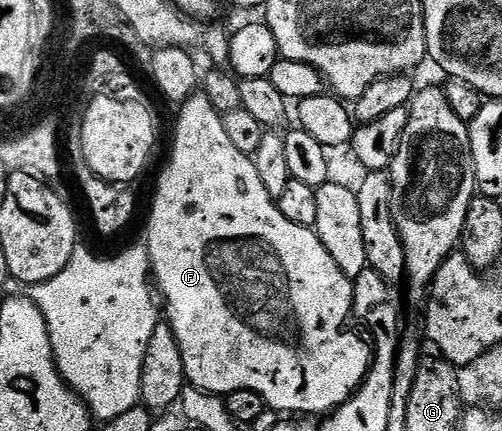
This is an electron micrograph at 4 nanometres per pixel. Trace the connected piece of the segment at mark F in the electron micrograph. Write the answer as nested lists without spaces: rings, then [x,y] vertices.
[[[204,94],[191,96],[177,109],[177,112],[178,125],[174,128],[174,149],[170,152],[170,161],[167,162],[166,169],[158,180],[158,189],[154,192],[154,205],[150,208],[150,225],[146,228],[144,244],[150,254],[153,283],[160,296],[160,291],[162,291],[162,296],[166,299],[164,316],[176,334],[176,342],[184,358],[187,381],[195,388],[213,394],[254,391],[263,397],[271,409],[281,414],[287,414],[287,412],[333,413],[334,409],[345,404],[358,391],[372,363],[371,345],[367,341],[365,344],[354,332],[342,332],[346,319],[349,321],[354,311],[354,281],[347,278],[344,270],[340,270],[340,266],[336,266],[332,254],[324,250],[324,242],[320,242],[313,228],[296,226],[296,222],[288,222],[288,218],[280,214],[276,201],[270,197],[268,190],[264,190],[264,182],[260,182],[260,174],[256,174],[253,159],[240,154],[240,150],[232,146],[224,130],[222,113],[216,111],[212,102],[208,102]]]

